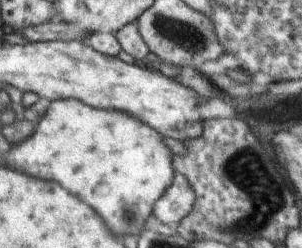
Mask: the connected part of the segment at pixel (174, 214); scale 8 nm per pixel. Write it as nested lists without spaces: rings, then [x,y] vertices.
[[[177,173],[172,186],[156,203],[153,217],[163,225],[176,227],[186,215],[189,215],[194,203],[195,191],[192,185],[184,175]]]

